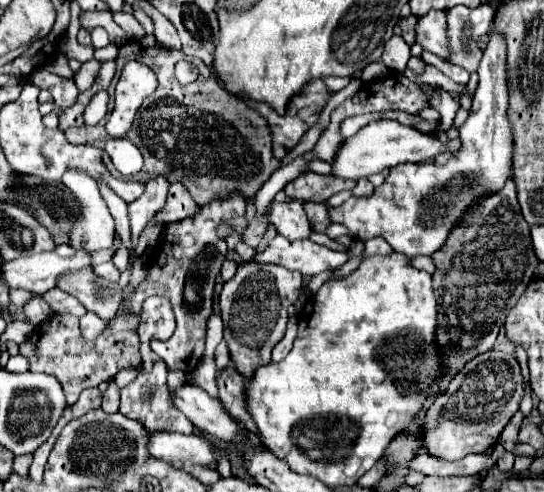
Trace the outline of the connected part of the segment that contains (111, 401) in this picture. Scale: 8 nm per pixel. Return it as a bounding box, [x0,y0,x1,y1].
[102,379,120,413]

